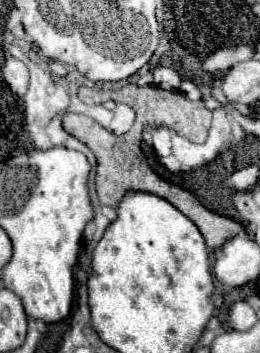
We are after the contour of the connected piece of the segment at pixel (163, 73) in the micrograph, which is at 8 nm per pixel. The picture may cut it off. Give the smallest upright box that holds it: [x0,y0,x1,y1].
[153,66,181,90]

